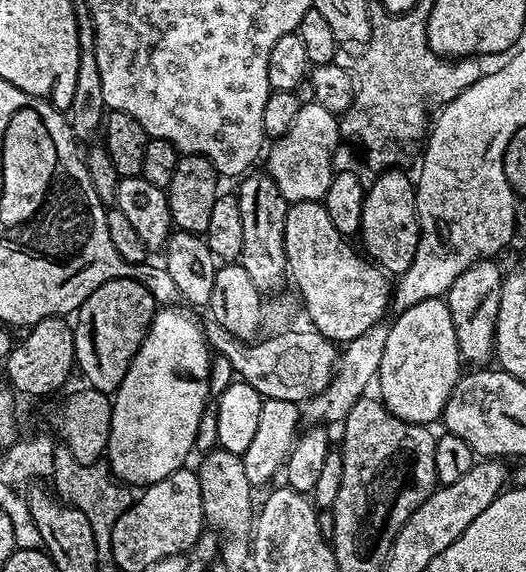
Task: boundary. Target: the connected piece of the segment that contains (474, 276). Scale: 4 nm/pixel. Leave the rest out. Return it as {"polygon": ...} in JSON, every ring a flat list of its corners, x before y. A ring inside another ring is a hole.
{"polygon":[[492,260,474,263,466,268,466,272,462,272,462,276,458,276,458,280,454,280,454,284,450,284,446,295,450,316,454,316,454,332,458,335,460,356,465,363,487,363,484,361,493,357,496,348,496,317,500,303,500,285,504,282,504,274,496,264]]}

